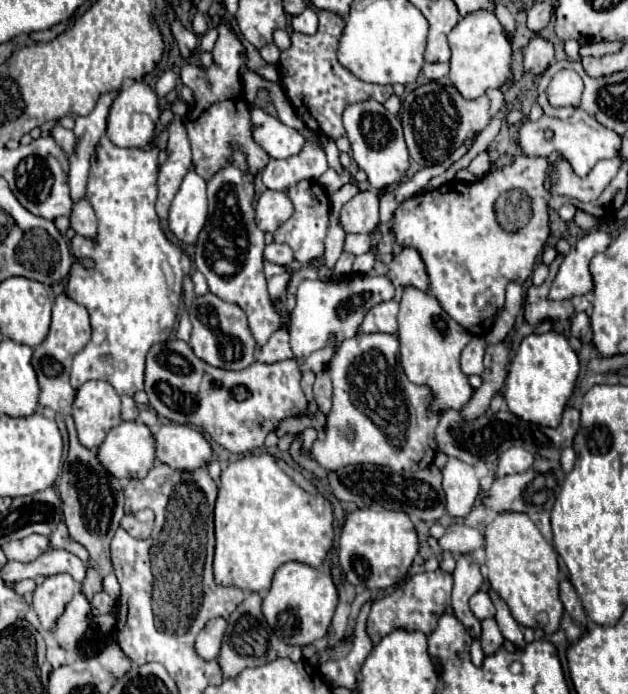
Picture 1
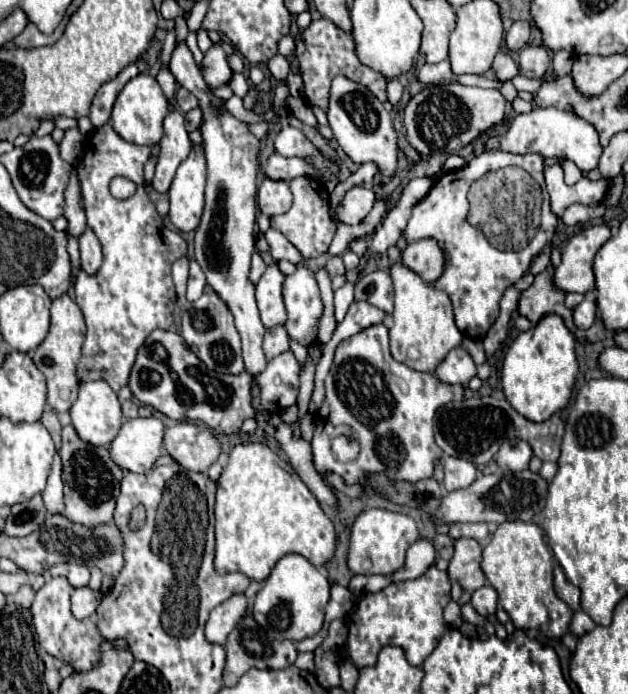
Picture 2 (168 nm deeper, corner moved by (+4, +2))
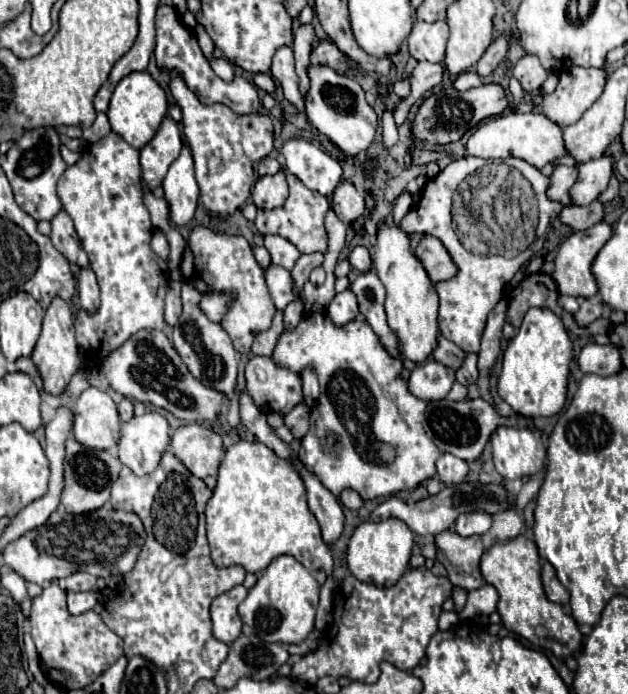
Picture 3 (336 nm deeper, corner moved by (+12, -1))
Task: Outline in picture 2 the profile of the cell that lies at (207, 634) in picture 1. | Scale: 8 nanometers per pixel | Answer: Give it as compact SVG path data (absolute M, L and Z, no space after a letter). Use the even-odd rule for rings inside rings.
M244 594L230 596L224 600L224 604L216 606L210 612L210 618L206 622L206 640L214 644L224 644L228 638L228 632L248 614L248 598Z

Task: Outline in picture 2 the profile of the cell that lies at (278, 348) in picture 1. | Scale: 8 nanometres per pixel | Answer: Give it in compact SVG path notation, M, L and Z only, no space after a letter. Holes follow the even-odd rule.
M276 326L276 328L270 328L266 330L264 334L264 354L266 354L266 360L272 360L274 356L286 352L290 346L288 346L288 332L284 326Z

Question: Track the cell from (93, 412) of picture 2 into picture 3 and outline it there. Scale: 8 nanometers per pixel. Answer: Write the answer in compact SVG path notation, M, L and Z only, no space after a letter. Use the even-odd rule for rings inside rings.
M88 387L74 403L72 435L78 443L92 449L110 449L120 437L120 417L108 393Z

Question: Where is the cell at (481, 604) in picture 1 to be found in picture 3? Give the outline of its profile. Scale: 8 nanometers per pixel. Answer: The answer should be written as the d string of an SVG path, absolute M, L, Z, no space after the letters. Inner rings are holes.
M482 585L476 591L468 593L466 607L462 609L462 617L476 617L476 615L490 615L496 611L498 593L492 585Z

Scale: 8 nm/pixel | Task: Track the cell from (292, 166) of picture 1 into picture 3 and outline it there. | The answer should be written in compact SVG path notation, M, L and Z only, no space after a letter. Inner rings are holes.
M266 157L266 159L262 159L262 161L258 163L258 175L260 175L260 177L262 177L262 175L276 175L280 169L282 169L282 165L278 163L276 157Z

